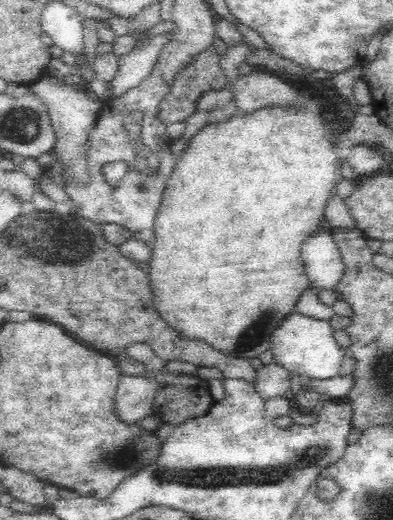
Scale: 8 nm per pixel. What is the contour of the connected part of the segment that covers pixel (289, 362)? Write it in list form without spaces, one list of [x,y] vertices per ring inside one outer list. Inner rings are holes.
[[[293,310],[281,316],[269,336],[269,350],[275,354],[275,364],[285,366],[289,372],[299,372],[303,380],[331,380],[339,376],[341,360],[345,350],[341,350],[333,338],[333,328],[327,320],[317,320]]]

